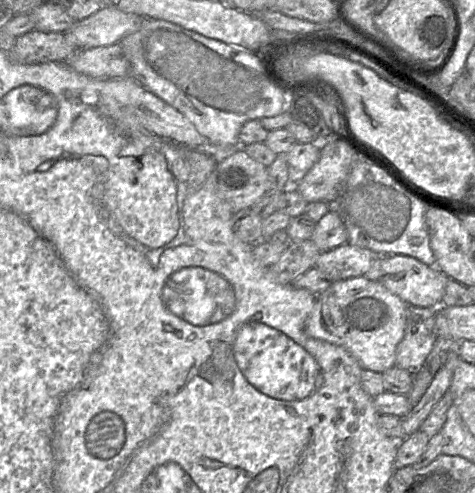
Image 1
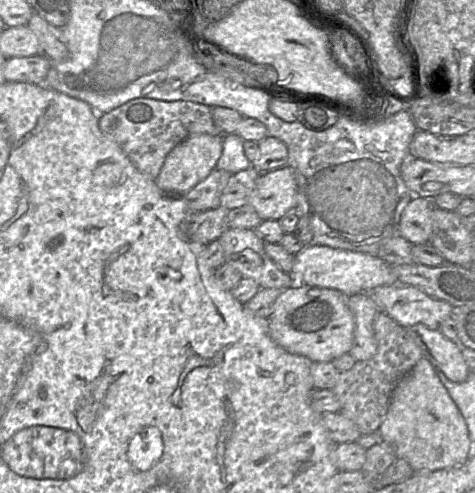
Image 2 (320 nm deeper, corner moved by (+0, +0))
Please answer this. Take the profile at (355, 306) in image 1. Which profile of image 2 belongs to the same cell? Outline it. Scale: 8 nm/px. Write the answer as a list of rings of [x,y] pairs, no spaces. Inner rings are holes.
[[[297,283],[281,292],[268,317],[269,333],[272,340],[290,353],[308,358],[311,362],[329,362],[349,353],[354,338],[354,318],[348,307],[349,296],[329,288]]]

